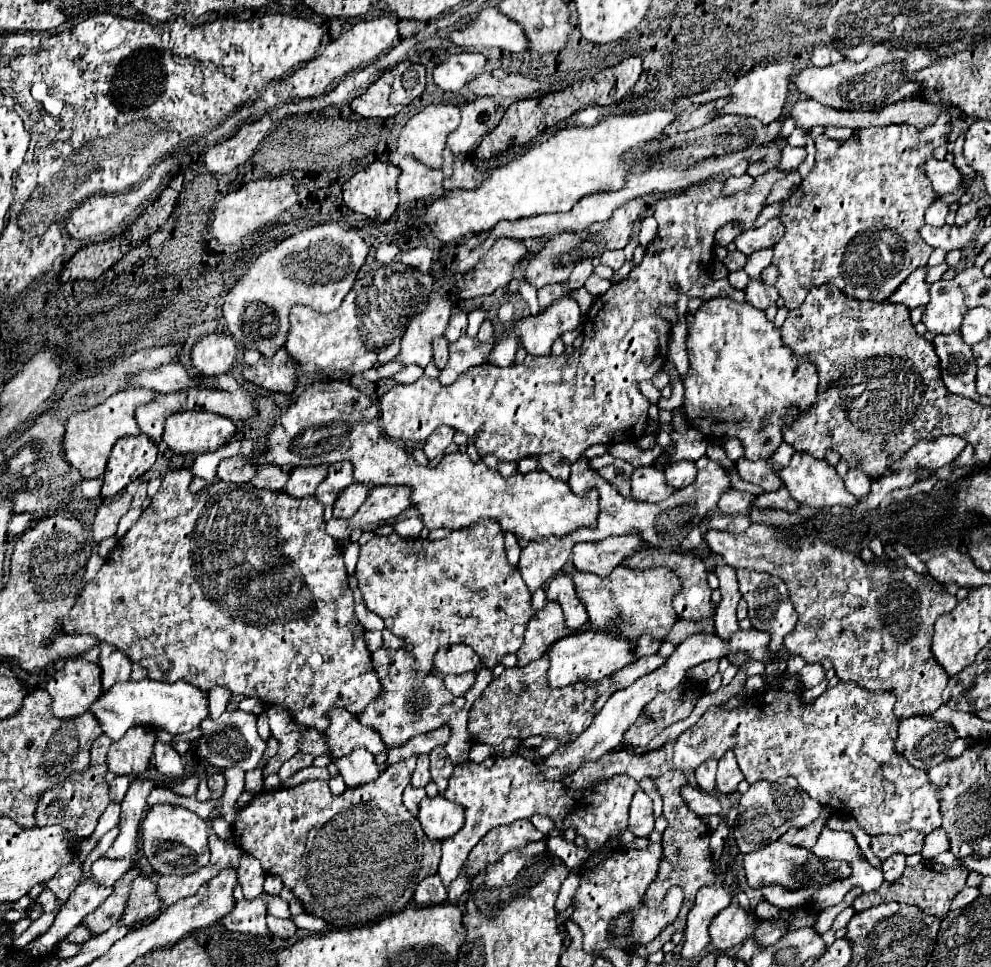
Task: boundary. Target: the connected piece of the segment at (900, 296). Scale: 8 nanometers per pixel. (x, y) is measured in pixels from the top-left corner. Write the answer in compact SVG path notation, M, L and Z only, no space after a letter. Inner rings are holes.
M918 268L916 272L910 274L910 278L906 278L906 282L902 282L902 286L898 286L898 290L888 298L888 302L904 304L908 308L926 306L930 298L928 296L930 286L924 282L924 278L926 278L926 268Z

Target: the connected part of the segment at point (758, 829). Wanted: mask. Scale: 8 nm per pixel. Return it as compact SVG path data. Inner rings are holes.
M782 778L778 782L762 780L758 784L752 784L750 790L740 796L738 816L732 824L732 836L742 854L762 850L770 842L776 842L786 830L810 826L818 814L822 814L820 802L814 802L806 792L802 792L794 778Z

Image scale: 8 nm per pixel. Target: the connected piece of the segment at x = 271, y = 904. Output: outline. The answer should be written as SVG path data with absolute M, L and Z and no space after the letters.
M262 892L262 902L266 904L266 910L270 916L278 916L278 918L288 918L290 916L290 910L288 910L288 904L280 898L270 898L266 892Z

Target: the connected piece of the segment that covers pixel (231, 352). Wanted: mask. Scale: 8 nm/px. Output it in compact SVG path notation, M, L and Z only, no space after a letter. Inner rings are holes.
M210 334L200 338L192 348L192 366L200 376L228 374L236 364L236 342L226 334Z

